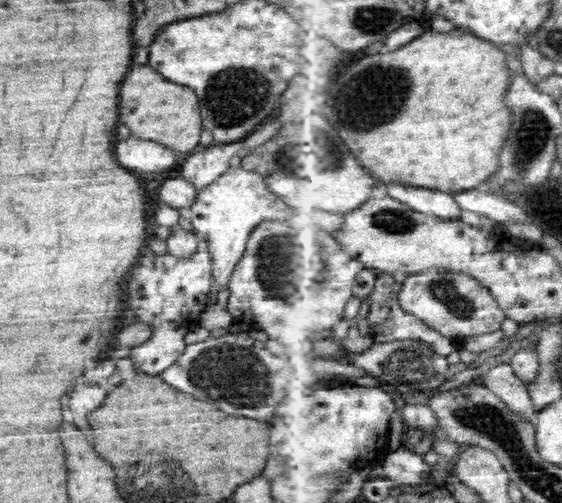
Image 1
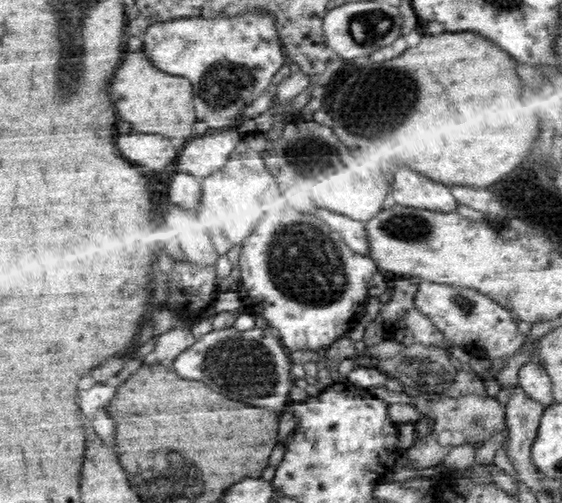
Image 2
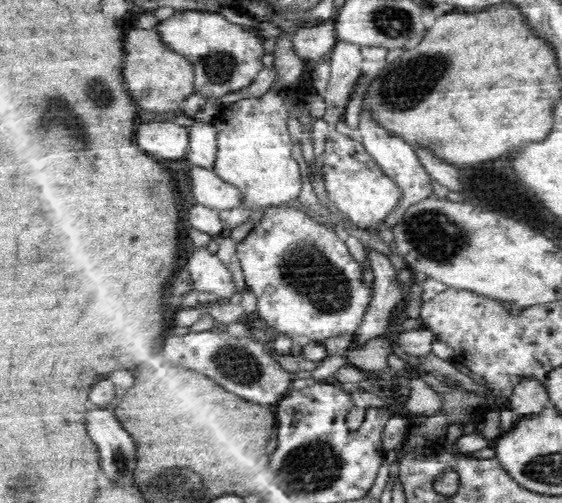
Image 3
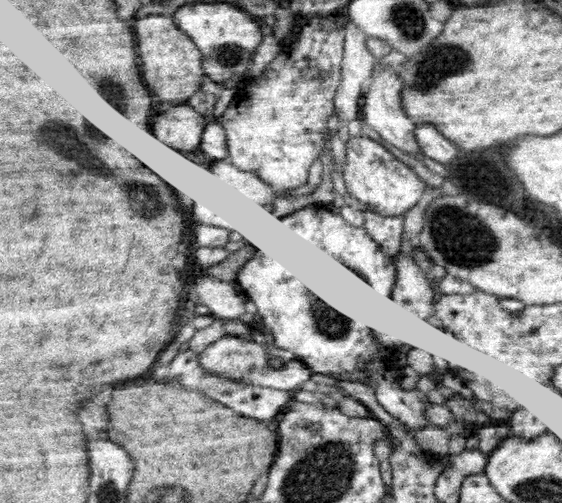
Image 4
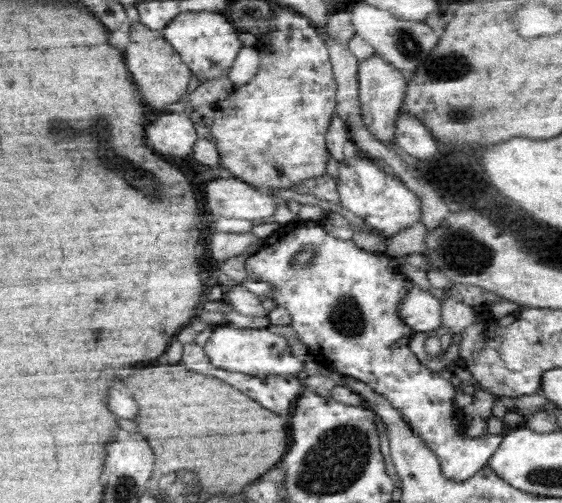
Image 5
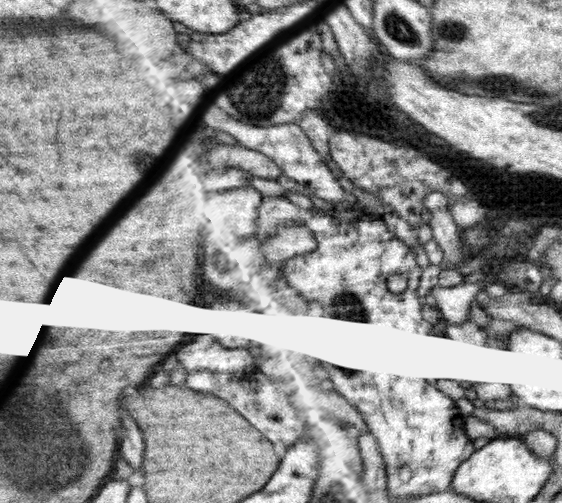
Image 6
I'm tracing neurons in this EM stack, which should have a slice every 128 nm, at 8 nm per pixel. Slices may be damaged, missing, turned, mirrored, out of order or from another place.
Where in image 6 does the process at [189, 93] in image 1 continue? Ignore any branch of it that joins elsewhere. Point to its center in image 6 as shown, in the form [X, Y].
[152, 28]

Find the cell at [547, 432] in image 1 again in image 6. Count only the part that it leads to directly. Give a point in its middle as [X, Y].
[506, 472]

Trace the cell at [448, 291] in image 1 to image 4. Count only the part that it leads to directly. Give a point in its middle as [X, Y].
[521, 353]

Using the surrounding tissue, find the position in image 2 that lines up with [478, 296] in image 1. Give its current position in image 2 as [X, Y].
[486, 301]

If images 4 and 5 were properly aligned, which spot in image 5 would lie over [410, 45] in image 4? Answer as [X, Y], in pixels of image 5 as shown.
[403, 55]

